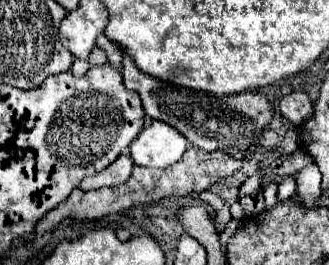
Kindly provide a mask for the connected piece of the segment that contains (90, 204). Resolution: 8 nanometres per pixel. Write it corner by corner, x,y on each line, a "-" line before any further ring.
189,147
185,151
185,155
171,167
171,169
147,169
147,167
133,167
131,177
117,187
103,187
97,191
81,191
75,189
75,193
71,193
71,197
59,205
59,209
53,209
51,213
47,213
47,217
43,217
43,221
39,223
39,227
35,229
35,235
41,237
43,233
55,229
67,215
69,217
79,217
79,219
101,219
109,213
119,213
119,211
129,211
133,207
139,205
153,205
163,197
173,197
173,195
187,195
187,193
201,193
217,183
223,183
229,175
233,175
235,171
241,169
241,161
233,159
231,155
223,153
223,151
215,151
215,153
207,153
203,149
195,149

